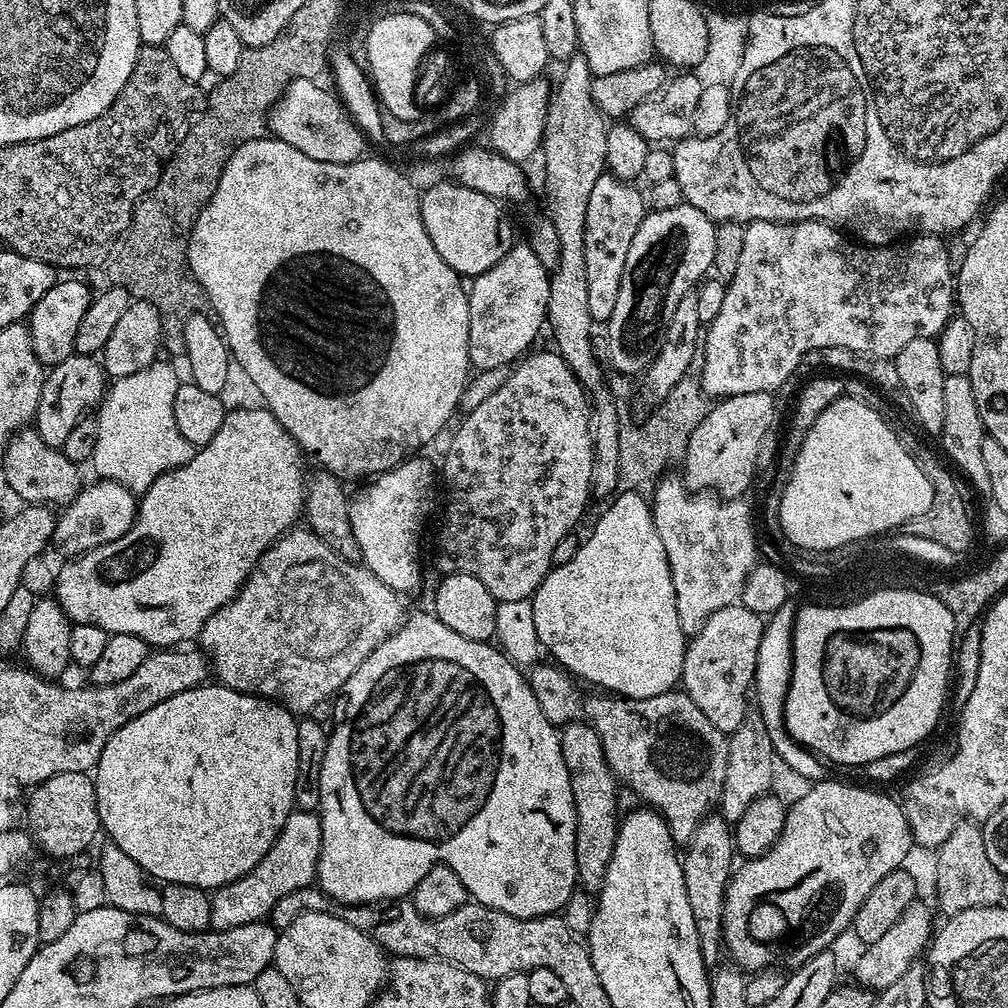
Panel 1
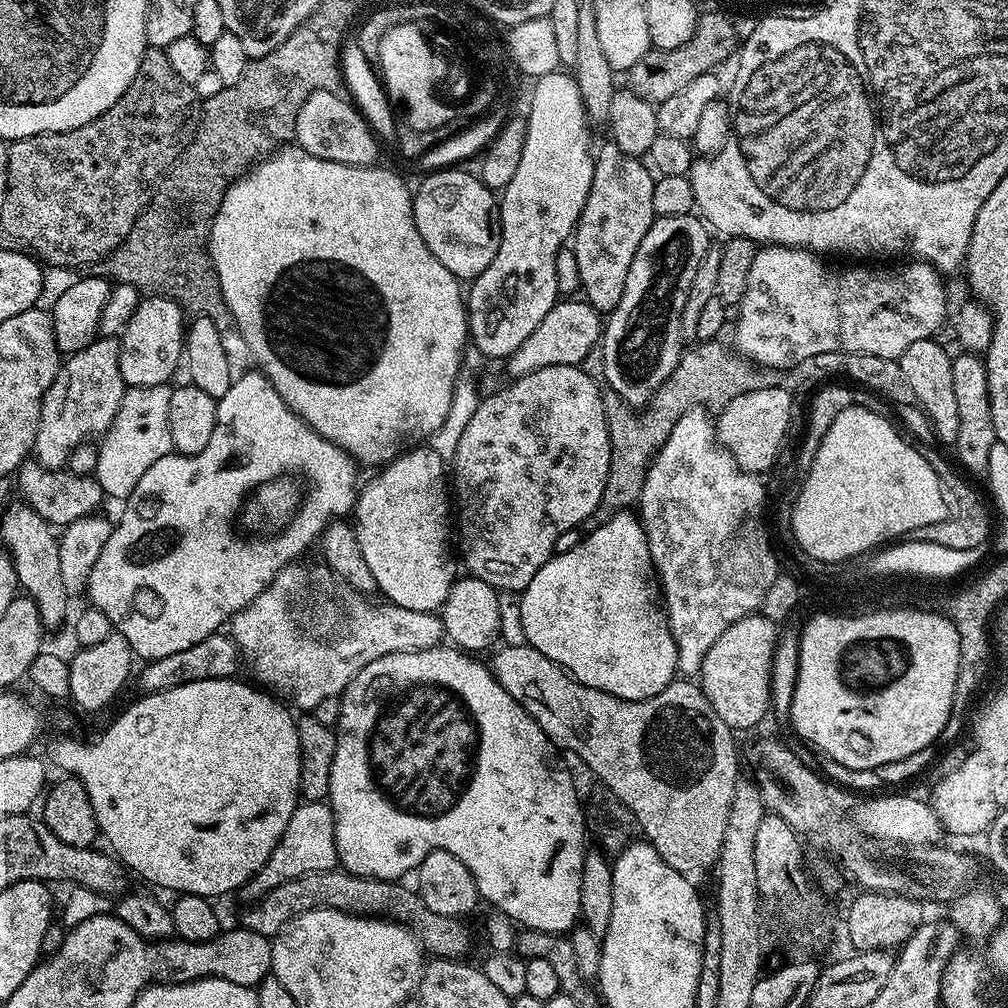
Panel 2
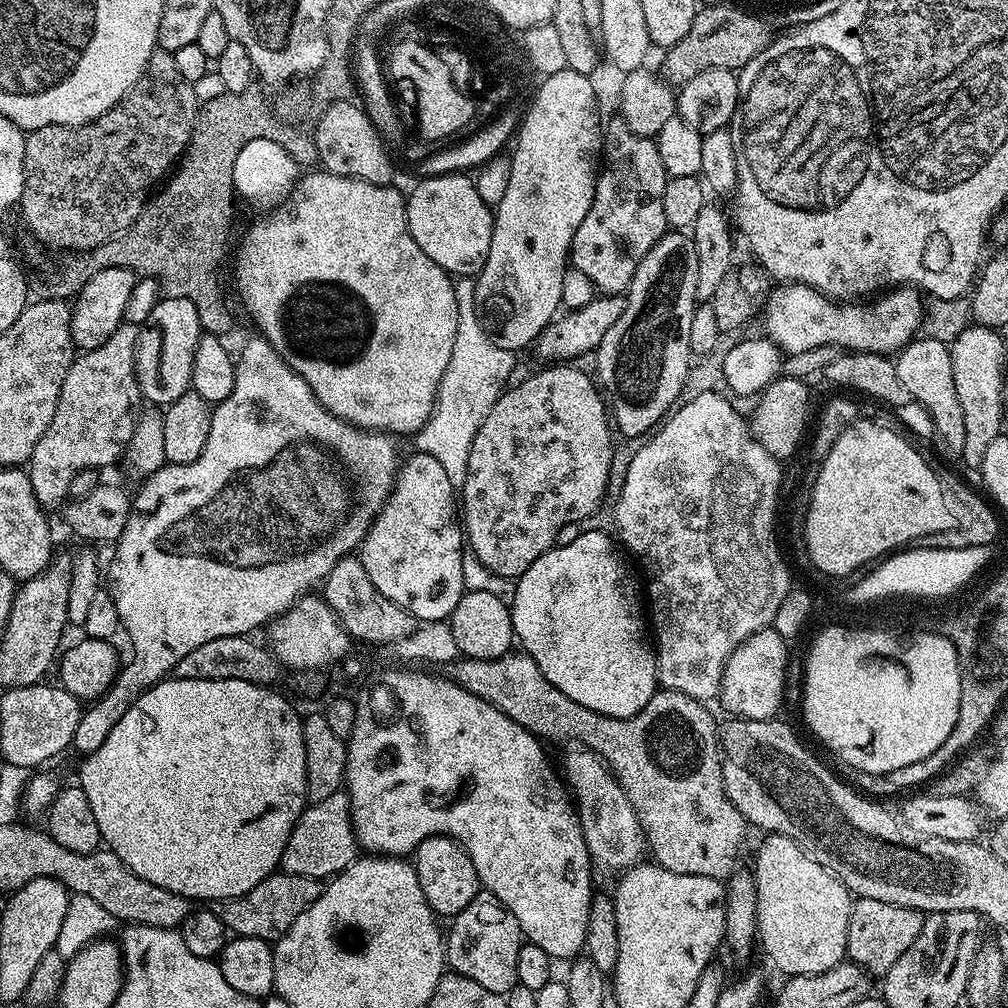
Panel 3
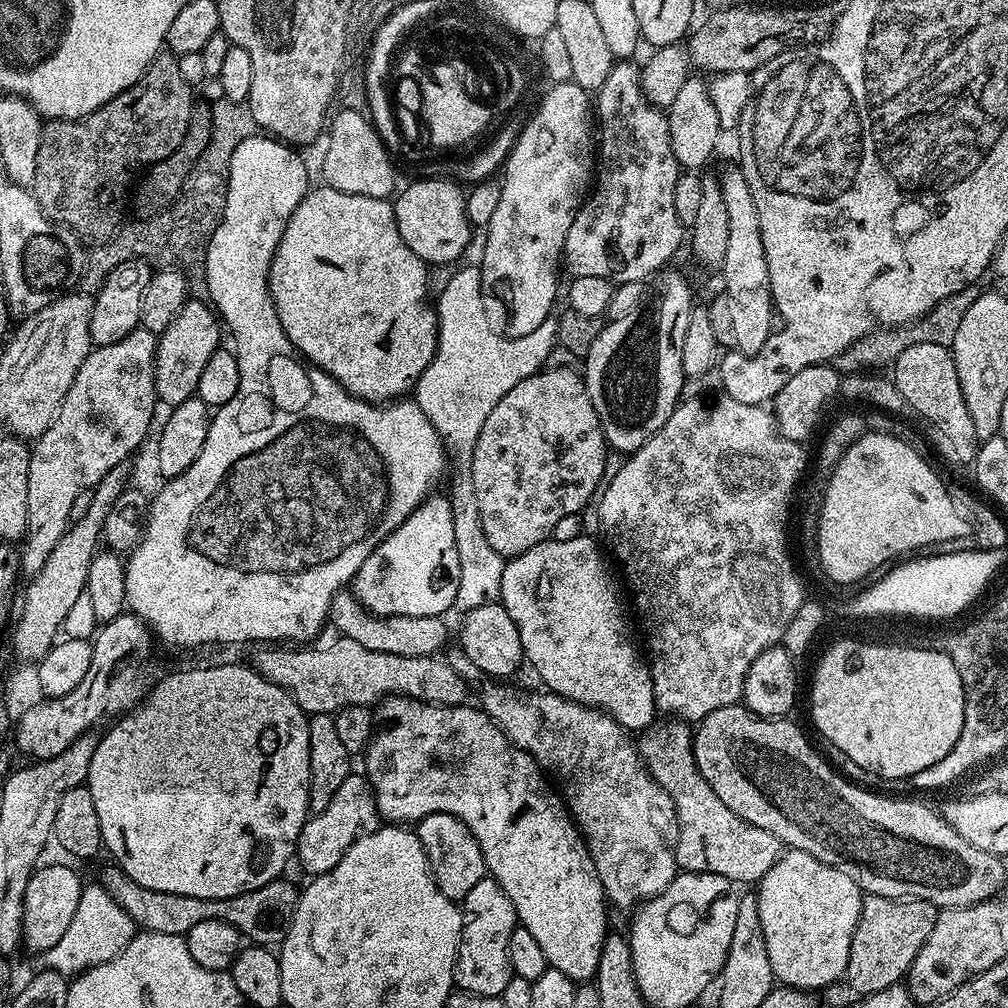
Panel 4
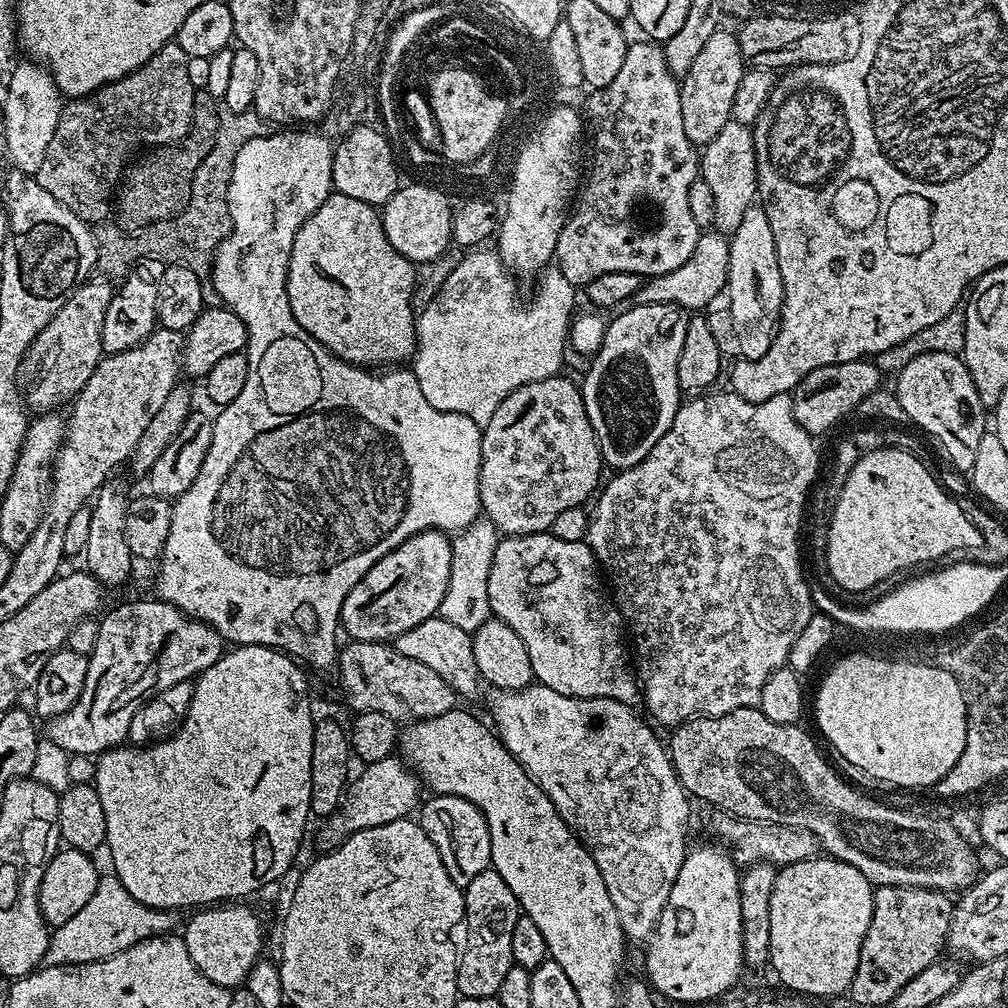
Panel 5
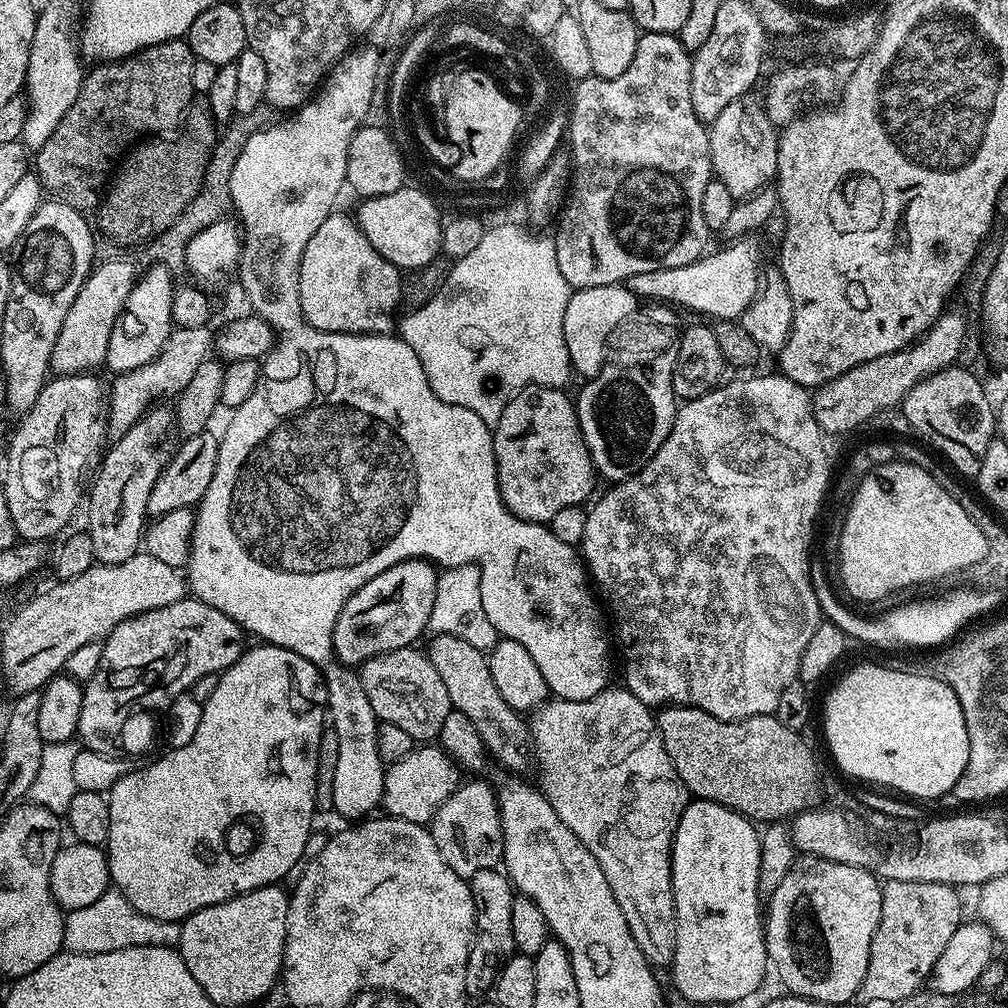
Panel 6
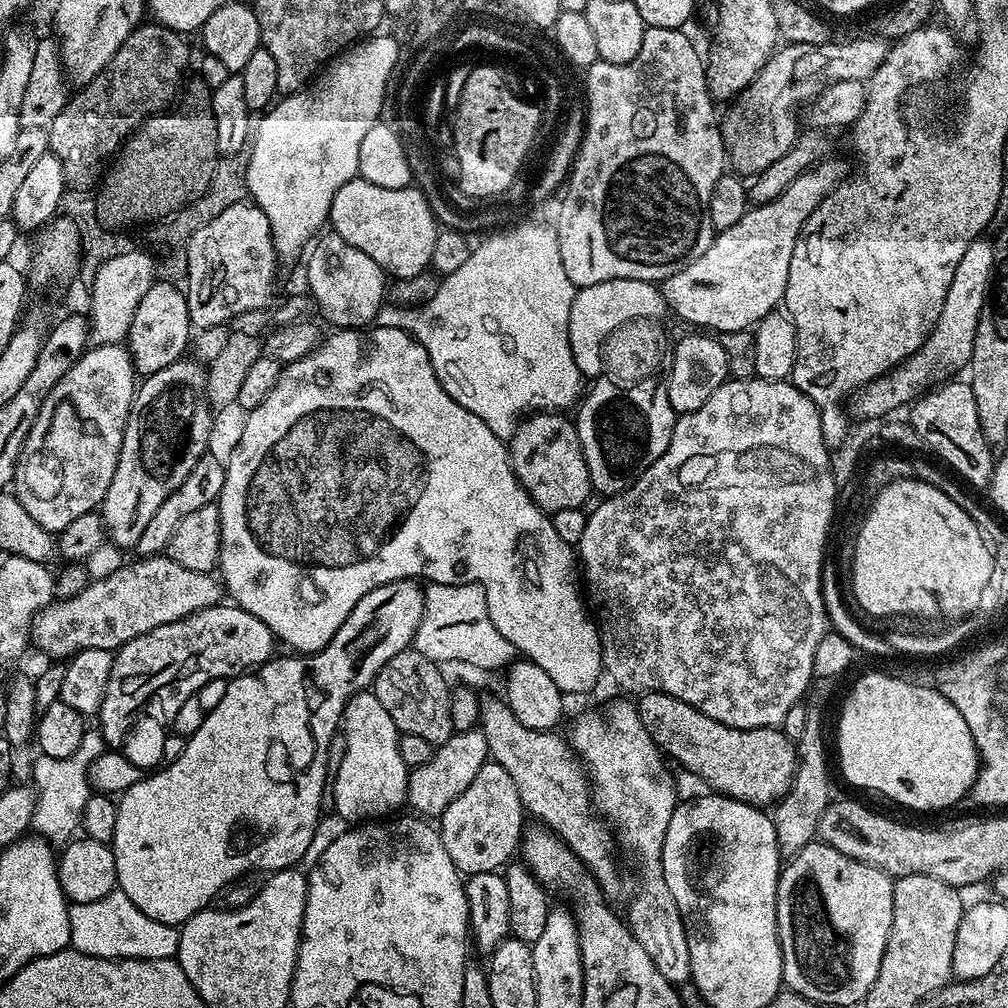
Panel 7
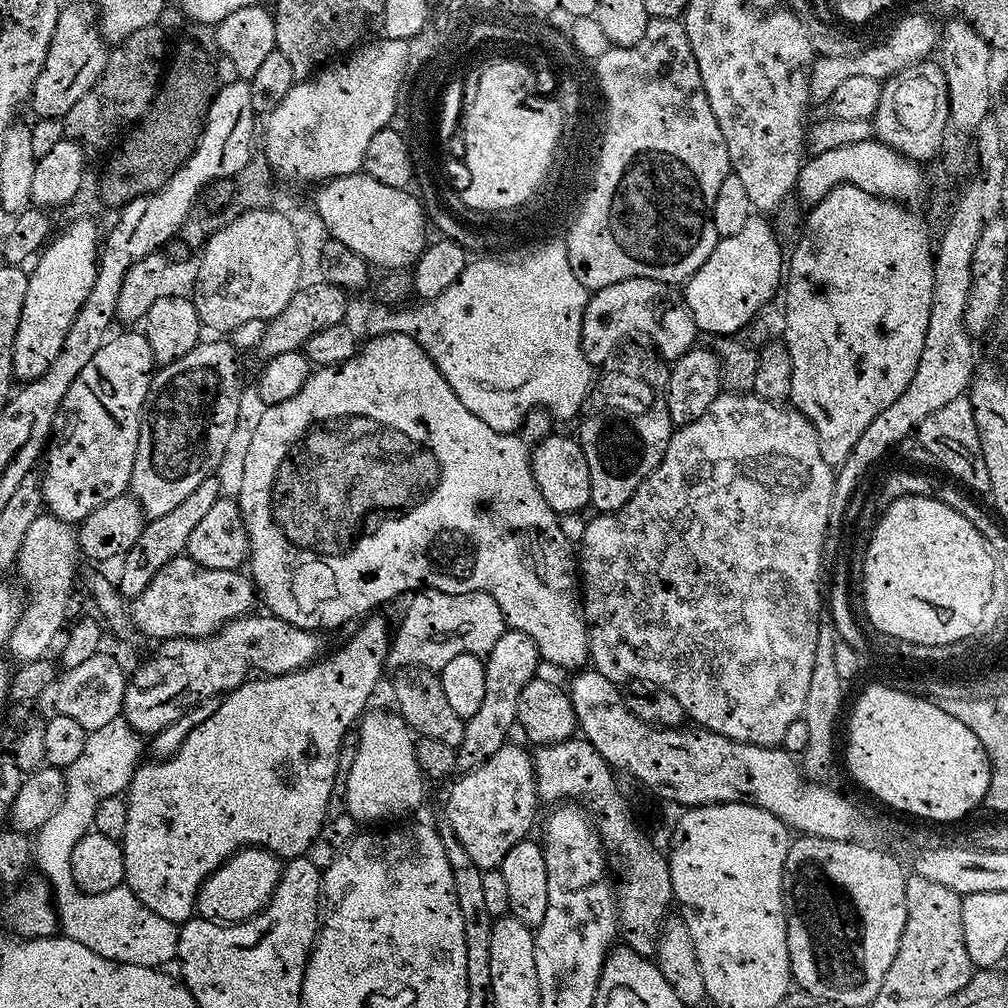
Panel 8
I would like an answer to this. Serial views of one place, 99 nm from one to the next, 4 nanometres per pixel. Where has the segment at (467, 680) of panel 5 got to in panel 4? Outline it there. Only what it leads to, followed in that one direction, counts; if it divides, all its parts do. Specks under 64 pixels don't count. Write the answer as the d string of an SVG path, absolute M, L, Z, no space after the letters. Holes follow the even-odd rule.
M341 590L328 611L331 627L336 627L341 637L366 646L366 650L378 650L378 654L402 654L403 656L434 656L449 643L448 628L438 616L374 616L360 605L356 593Z

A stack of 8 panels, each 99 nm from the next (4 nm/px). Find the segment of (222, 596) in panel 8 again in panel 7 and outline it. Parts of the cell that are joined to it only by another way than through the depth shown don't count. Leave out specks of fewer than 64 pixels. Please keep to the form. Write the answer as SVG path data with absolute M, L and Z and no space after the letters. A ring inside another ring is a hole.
M167 554L133 561L101 580L93 579L75 596L57 599L43 608L32 619L31 643L52 656L48 658L71 658L87 648L112 652L158 626L178 622L191 612L221 603L222 584L215 575L186 570Z

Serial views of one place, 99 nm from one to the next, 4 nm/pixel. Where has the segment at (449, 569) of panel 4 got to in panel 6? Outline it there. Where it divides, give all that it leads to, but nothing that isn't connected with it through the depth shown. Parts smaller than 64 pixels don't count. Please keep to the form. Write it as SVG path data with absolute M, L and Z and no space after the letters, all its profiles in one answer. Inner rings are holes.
M418 559L403 560L370 578L370 582L366 582L366 586L359 588L346 606L342 606L342 614L338 614L332 635L335 659L340 659L344 666L359 666L371 656L413 647L428 627L437 575L437 569L429 561Z

